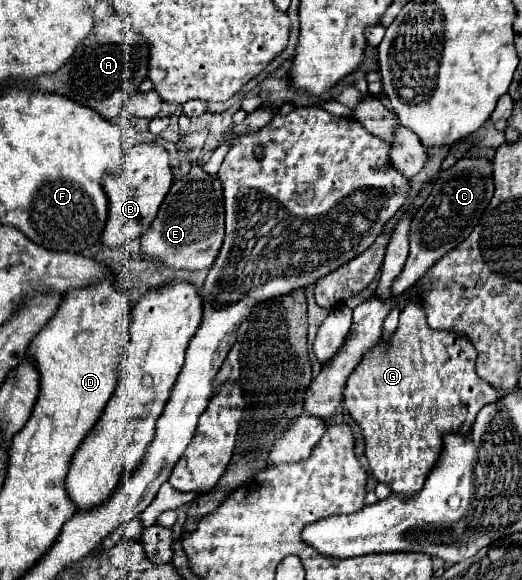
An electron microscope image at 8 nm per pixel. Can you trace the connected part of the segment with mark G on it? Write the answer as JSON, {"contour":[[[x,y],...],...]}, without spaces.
{"contour":[[[409,301],[399,315],[397,331],[385,341],[381,339],[371,347],[359,361],[357,369],[347,379],[343,403],[351,417],[359,423],[365,435],[365,457],[369,459],[371,473],[387,483],[397,495],[417,493],[431,467],[437,461],[437,455],[443,447],[443,431],[469,431],[471,423],[477,417],[477,411],[499,399],[497,389],[485,383],[475,373],[477,351],[473,343],[457,335],[455,331],[433,331],[427,325],[425,309],[417,301]]]}

